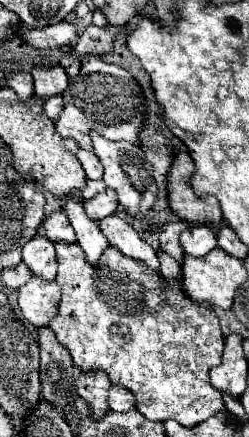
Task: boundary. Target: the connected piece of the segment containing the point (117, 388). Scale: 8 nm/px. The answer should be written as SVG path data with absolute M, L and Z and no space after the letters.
M112 384L110 394L108 394L108 406L110 406L110 410L116 410L116 412L128 412L128 410L136 408L136 398L124 386Z

